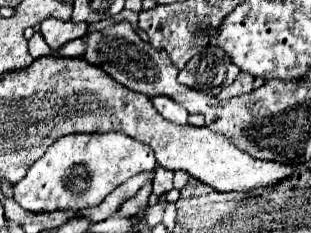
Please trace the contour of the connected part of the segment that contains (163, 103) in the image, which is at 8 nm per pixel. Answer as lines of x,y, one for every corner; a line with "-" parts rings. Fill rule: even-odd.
154,97
152,99
154,107
158,109
160,115
164,115
168,121
174,121
174,123
188,123
188,117
190,113
176,101
168,99
168,97

